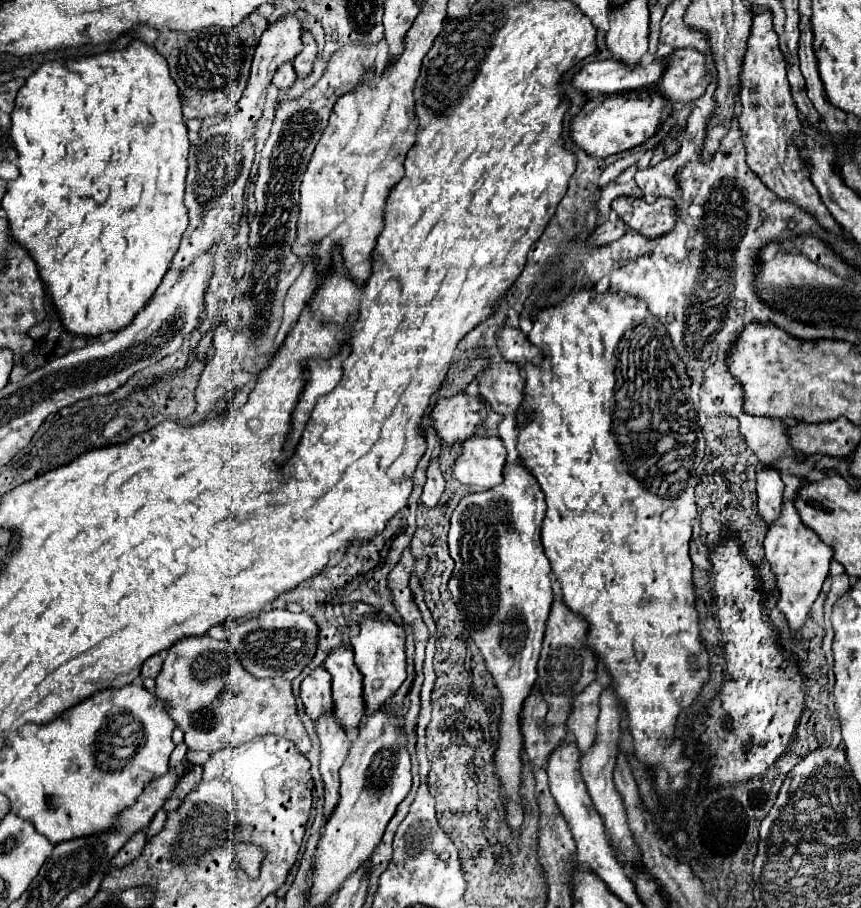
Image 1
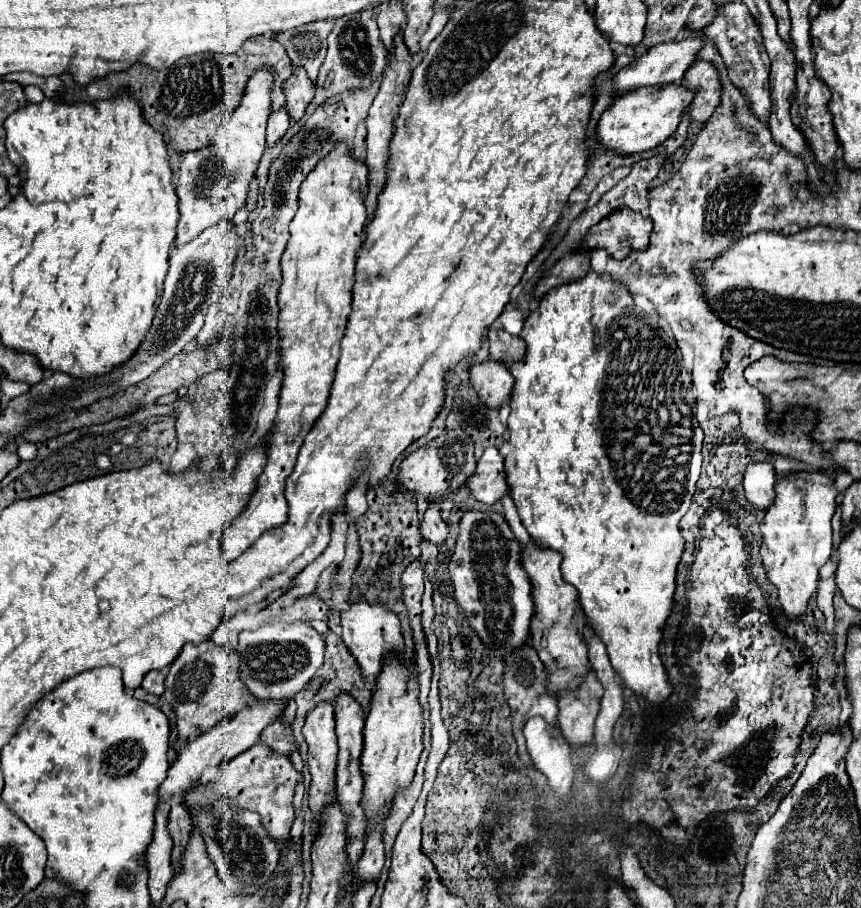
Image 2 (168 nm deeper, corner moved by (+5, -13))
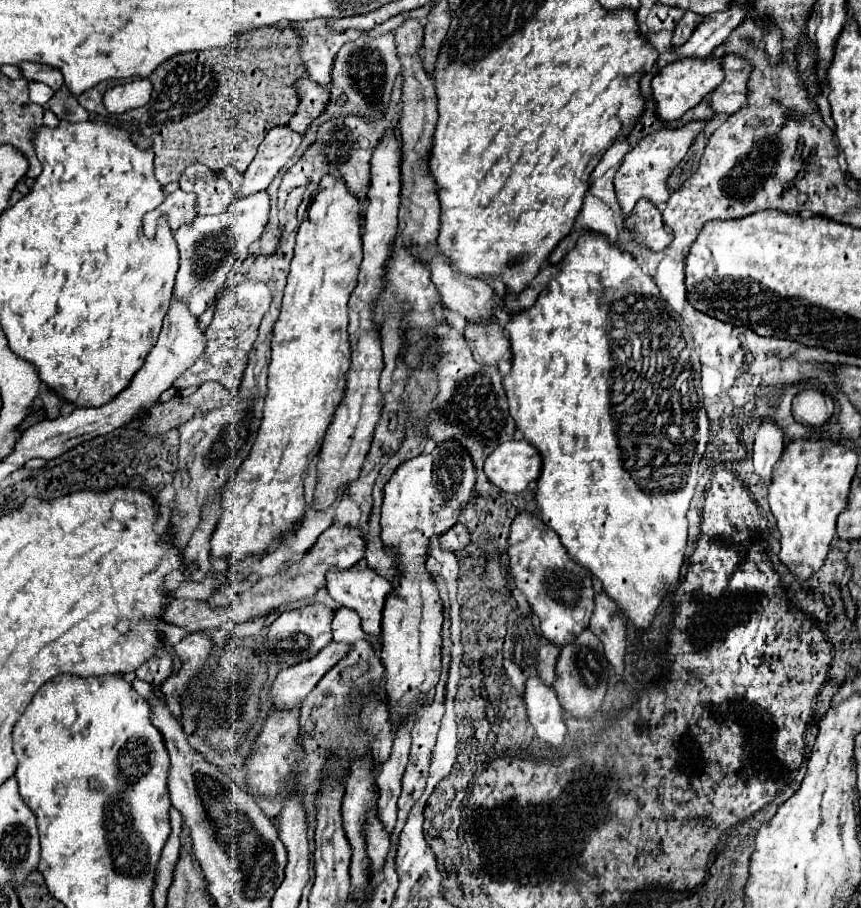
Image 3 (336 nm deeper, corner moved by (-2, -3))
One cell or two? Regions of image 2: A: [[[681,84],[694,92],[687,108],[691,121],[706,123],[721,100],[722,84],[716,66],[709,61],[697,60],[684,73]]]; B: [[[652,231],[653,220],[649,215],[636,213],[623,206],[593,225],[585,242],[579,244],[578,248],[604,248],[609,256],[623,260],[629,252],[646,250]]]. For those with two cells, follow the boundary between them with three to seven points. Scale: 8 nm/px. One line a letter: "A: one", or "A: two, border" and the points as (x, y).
A: one
B: one

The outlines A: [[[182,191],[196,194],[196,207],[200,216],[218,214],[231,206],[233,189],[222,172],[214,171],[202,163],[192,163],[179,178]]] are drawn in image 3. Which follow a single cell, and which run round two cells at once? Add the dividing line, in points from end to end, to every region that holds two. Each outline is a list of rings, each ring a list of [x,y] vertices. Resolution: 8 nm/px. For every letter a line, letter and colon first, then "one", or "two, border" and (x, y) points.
A: one

